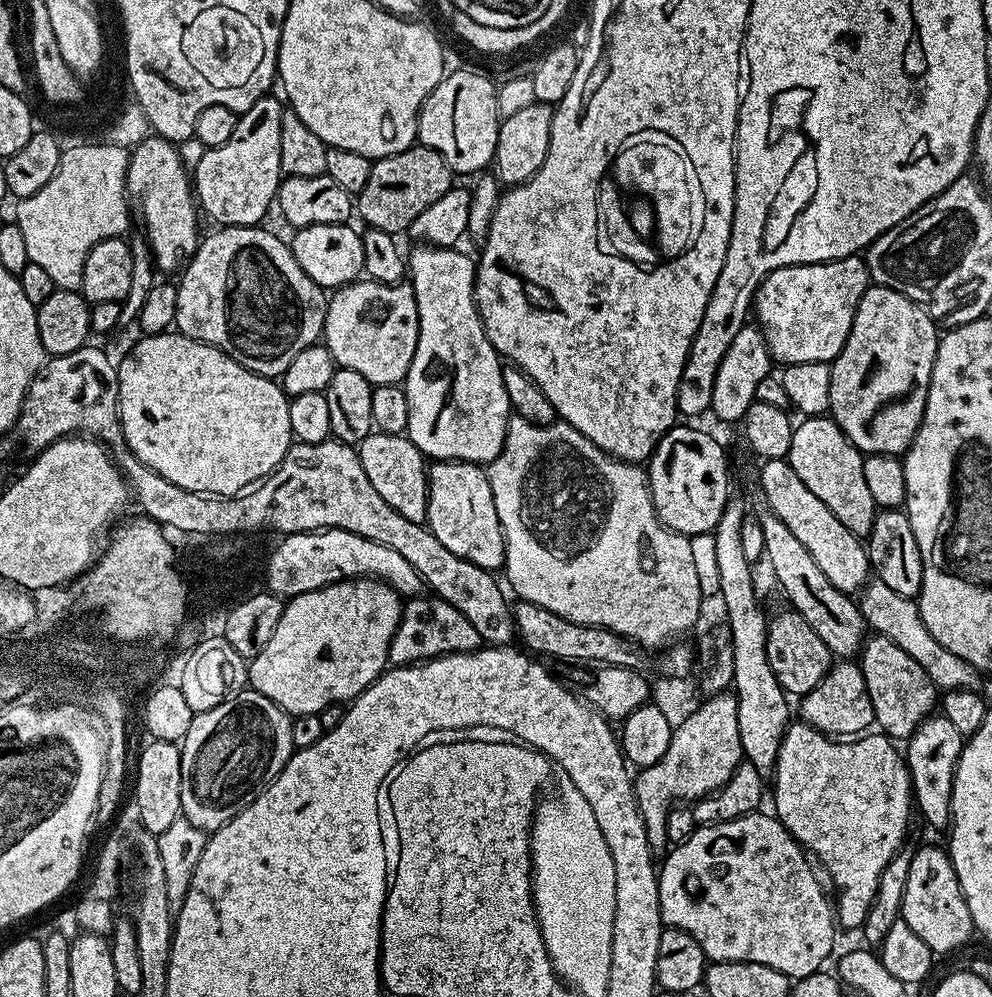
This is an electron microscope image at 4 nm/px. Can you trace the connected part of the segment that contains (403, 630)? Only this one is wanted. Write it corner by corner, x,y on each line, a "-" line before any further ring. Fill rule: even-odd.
435,594
413,596
403,605
400,624
396,627
390,642
388,662
394,668
407,668
409,664
419,664
434,660
437,656
453,656
456,652
474,652
481,647
478,630
466,619
462,610
454,610
450,602

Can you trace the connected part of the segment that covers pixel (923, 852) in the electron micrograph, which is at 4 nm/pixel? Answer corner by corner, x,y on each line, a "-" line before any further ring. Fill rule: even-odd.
928,844
913,851
910,875
906,878
906,894
902,898
902,918
936,954
952,952
974,936
972,915
966,906
958,874
954,874
954,866
943,847

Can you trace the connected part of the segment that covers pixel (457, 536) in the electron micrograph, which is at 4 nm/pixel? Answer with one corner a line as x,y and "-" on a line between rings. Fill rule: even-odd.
441,460
429,467
426,526
450,554
458,554
458,558
466,558
466,562
474,562
479,568
503,569
504,531
498,522
488,473
481,465

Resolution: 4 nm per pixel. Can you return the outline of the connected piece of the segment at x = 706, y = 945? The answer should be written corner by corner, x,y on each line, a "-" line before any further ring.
763,811
751,812
749,816
734,818
730,822
721,824
706,824
697,827
695,832
686,838
686,842
675,845
672,853
661,863
658,868
658,898
660,899
660,919
669,928
681,928
686,930
702,946
705,957
709,961
718,964
729,964
730,962
746,962
747,964
765,964
774,970
778,970
784,976
793,981
806,978
810,974
821,971
828,960
828,955
832,952
832,947
836,944
836,932
838,933
838,917
834,911
833,901
824,893
824,888
820,885
820,880
816,877
816,872
812,869
813,861
809,853
800,847
792,835
782,826
782,822
776,819
775,815
763,816

